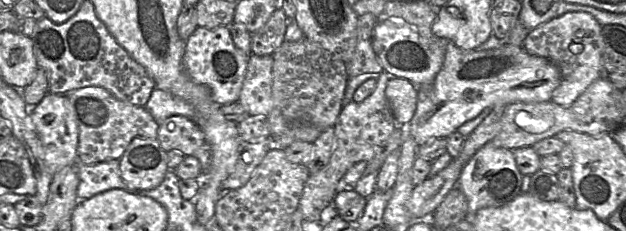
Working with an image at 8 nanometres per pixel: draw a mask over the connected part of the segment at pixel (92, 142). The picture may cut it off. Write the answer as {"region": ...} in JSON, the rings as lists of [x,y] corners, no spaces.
{"region":[[[87,86],[67,94],[78,124],[77,162],[95,164],[110,159],[119,160],[135,138],[156,138],[159,125],[144,106],[118,100],[103,87]]]}

